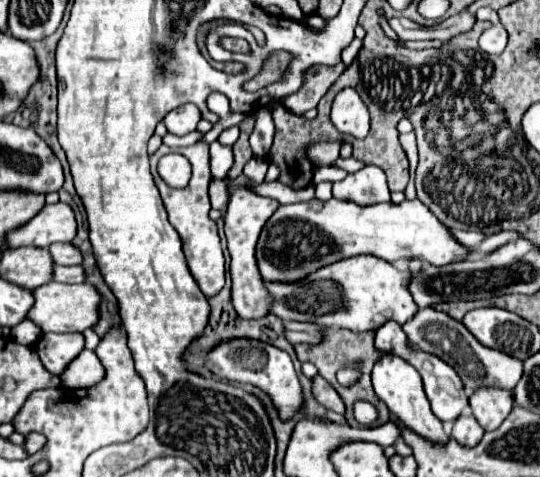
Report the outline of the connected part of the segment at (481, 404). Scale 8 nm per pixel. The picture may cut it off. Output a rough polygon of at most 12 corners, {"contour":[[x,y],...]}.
{"contour":[[477,388],[473,416],[487,432],[501,426],[515,404],[513,392]]}

